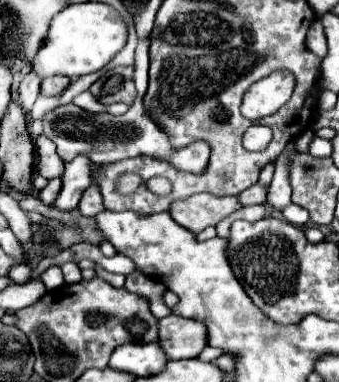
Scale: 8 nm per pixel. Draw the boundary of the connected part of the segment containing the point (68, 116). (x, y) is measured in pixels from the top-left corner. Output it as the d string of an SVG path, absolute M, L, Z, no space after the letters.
M140 39L138 47L136 47L136 63L134 63L134 69L136 69L134 81L136 81L138 97L136 97L134 105L128 109L128 113L124 113L120 117L110 115L110 113L96 115L96 113L78 109L76 105L70 103L70 105L54 109L52 113L48 113L42 119L46 137L50 137L56 143L58 155L62 155L62 159L66 163L70 159L74 159L74 155L80 155L80 153L88 155L98 165L120 161L126 157L136 157L136 155L154 155L154 157L166 159L180 171L190 171L190 173L204 171L204 167L208 163L208 156L210 156L210 145L206 141L194 141L184 149L172 149L168 143L168 137L146 115L146 109L142 105L142 95L146 93L146 87L148 87L148 49L150 49L150 39Z

